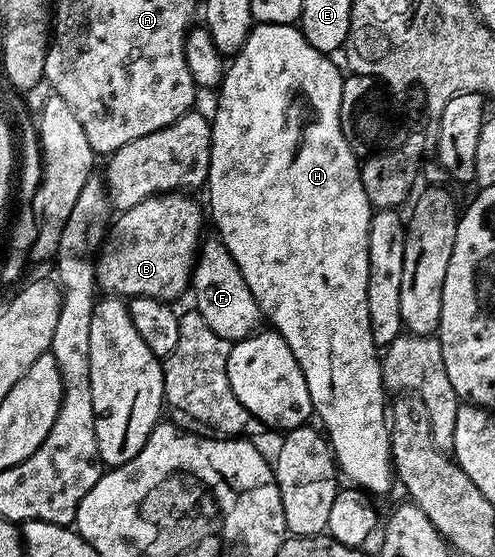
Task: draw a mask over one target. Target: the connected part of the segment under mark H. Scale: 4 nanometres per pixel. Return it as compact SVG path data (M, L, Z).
M259 23L253 24L248 31L248 38L244 40L244 45L241 47L239 53L231 58L230 64L224 70L224 82L219 87L218 96L220 98L216 101L216 114L211 114L210 124L212 126L212 146L210 147L210 167L208 168L208 180L206 182L206 190L208 189L208 205L210 210L210 221L216 224L218 232L218 240L225 245L226 251L233 256L234 262L238 265L238 271L242 273L242 278L246 281L246 285L250 287L253 292L254 299L257 300L257 305L263 313L263 320L271 326L275 332L282 335L282 339L286 339L286 343L290 347L290 351L294 351L294 359L298 359L298 367L302 367L304 378L306 379L306 387L310 387L310 399L312 400L312 408L315 416L320 416L323 430L326 432L329 444L332 446L332 455L335 457L338 464L338 469L341 474L344 473L349 477L353 486L359 487L369 494L384 493L391 485L394 485L394 470L392 468L392 438L390 436L390 421L386 416L386 401L384 405L384 396L386 390L384 387L384 371L382 368L382 357L378 352L378 347L374 343L374 335L370 331L370 307L366 303L366 287L368 286L368 276L370 275L370 219L373 215L372 204L366 199L366 191L362 187L362 179L360 178L360 165L358 164L357 154L352 152L352 148L348 145L346 135L342 131L342 123L340 122L340 108L342 107L342 83L345 79L345 74L340 73L338 66L332 62L333 58L327 53L319 53L310 42L308 42L304 34L300 32L296 25L261 25Z

